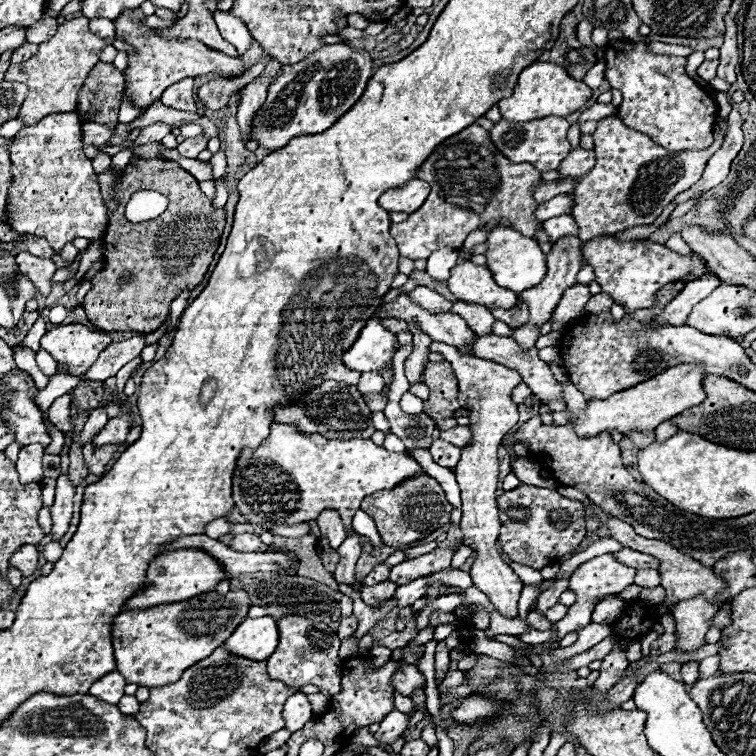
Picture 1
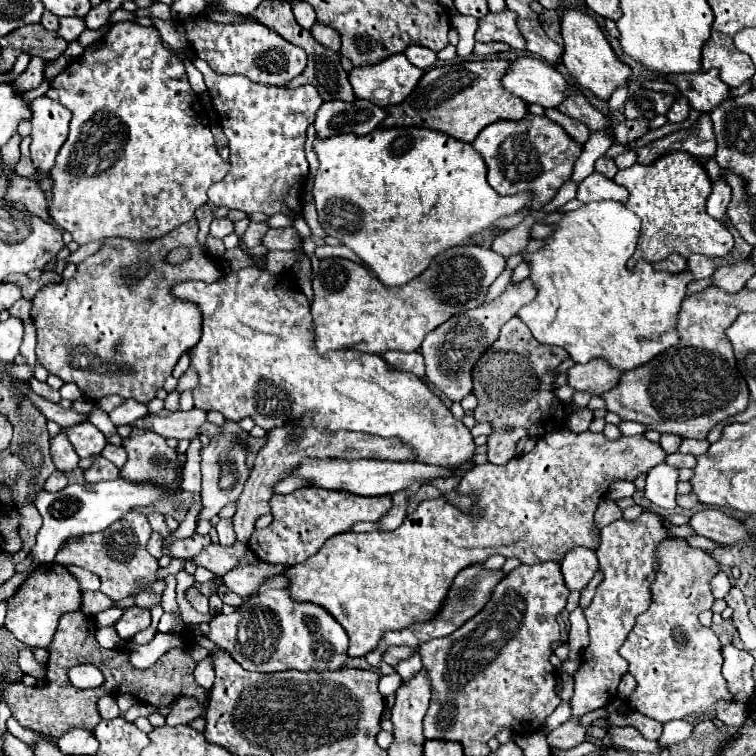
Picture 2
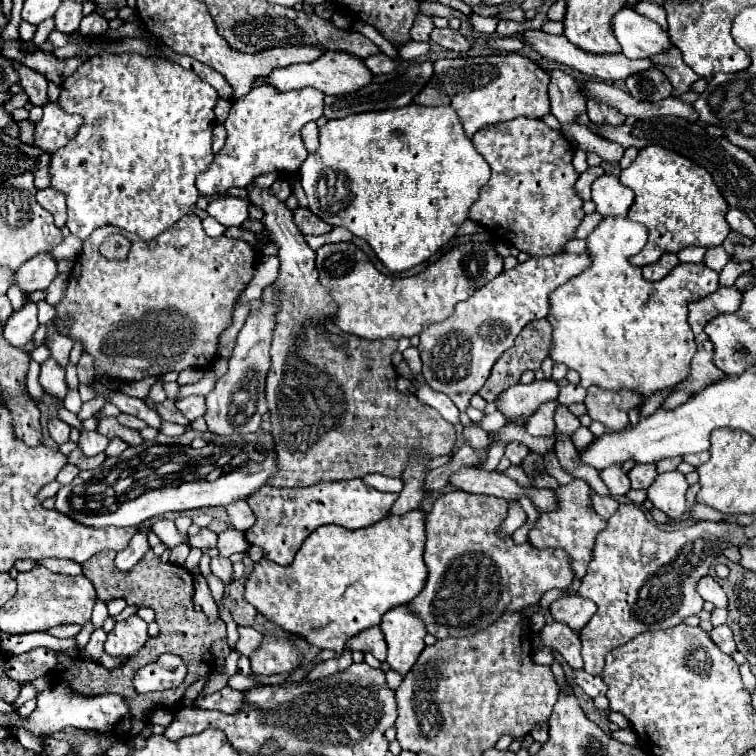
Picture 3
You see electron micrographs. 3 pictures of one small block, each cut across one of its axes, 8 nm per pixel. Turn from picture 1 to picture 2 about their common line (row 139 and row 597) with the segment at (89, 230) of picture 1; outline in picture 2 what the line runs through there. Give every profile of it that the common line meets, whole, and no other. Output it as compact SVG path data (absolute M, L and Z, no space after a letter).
M54 562L40 564L18 588L18 592L10 598L4 628L8 628L26 646L48 650L58 630L60 616L72 610L80 610L80 604L82 604L82 590L76 578L60 564L54 564Z

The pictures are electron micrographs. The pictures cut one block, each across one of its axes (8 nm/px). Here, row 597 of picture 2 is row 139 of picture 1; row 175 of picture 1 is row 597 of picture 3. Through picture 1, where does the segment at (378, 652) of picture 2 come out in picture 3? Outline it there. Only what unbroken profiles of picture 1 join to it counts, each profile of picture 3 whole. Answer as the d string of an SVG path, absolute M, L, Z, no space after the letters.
M452 490L436 498L432 512L426 520L426 552L424 560L428 564L428 582L426 588L408 602L408 608L414 616L418 616L426 624L426 632L436 638L448 636L468 636L476 630L488 628L494 624L502 612L522 610L526 606L538 604L542 594L552 588L568 588L574 580L572 568L568 564L568 556L564 552L548 552L532 548L530 544L516 546L512 538L498 538L496 528L506 518L506 502L502 498L492 496L476 496L464 490Z

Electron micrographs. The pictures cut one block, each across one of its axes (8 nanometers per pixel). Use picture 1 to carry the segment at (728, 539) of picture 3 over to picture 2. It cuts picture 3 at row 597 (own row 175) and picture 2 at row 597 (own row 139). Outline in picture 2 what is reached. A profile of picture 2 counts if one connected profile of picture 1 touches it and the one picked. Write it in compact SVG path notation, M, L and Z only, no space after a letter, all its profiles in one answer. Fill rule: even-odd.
M642 512L642 516L634 522L620 518L602 528L596 556L600 560L600 568L604 570L604 580L596 588L590 606L584 610L590 626L590 646L582 652L580 670L574 674L574 696L570 700L572 720L548 734L550 748L570 750L578 746L586 738L586 728L578 728L578 718L586 712L606 706L614 698L622 676L628 672L628 662L618 654L618 648L634 628L636 616L642 614L650 604L650 584L656 578L658 568L654 548L664 538L666 530L660 516L650 512ZM720 572L720 574L716 574L716 578L712 580L710 588L712 588L712 594L714 594L714 598L724 598L724 596L730 592L730 588L732 588L728 574L726 574L726 572Z

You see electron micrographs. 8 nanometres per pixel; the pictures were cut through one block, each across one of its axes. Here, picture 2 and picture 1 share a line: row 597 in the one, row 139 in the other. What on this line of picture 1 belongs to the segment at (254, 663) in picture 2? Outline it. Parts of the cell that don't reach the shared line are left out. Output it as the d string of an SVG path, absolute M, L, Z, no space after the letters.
M328 44L312 52L306 60L292 66L284 66L282 76L278 76L270 84L268 98L254 118L252 140L272 152L276 148L286 146L296 136L324 132L330 124L334 124L344 112L348 112L356 104L370 76L370 54L348 44Z

